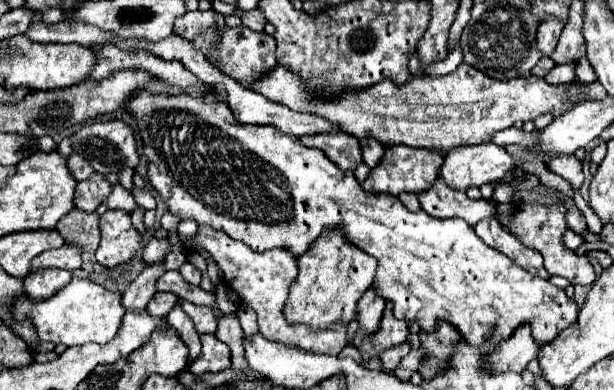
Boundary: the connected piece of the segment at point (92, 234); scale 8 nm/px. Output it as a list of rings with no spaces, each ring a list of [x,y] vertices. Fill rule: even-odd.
[[[74,208],[72,212],[66,214],[66,218],[62,218],[62,222],[58,222],[56,230],[62,234],[62,238],[66,242],[74,242],[76,246],[82,248],[82,252],[94,252],[100,244],[100,226],[98,226],[98,214],[92,212],[82,212],[78,208]]]

